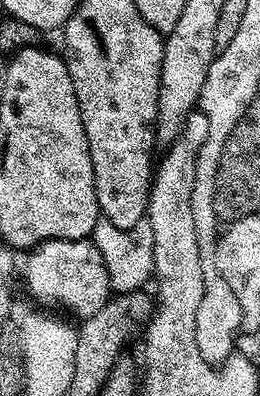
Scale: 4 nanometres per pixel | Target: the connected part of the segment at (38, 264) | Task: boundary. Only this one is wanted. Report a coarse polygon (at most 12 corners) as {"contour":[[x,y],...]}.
{"contour":[[92,239],[45,241],[27,288],[82,320],[111,297]]}

